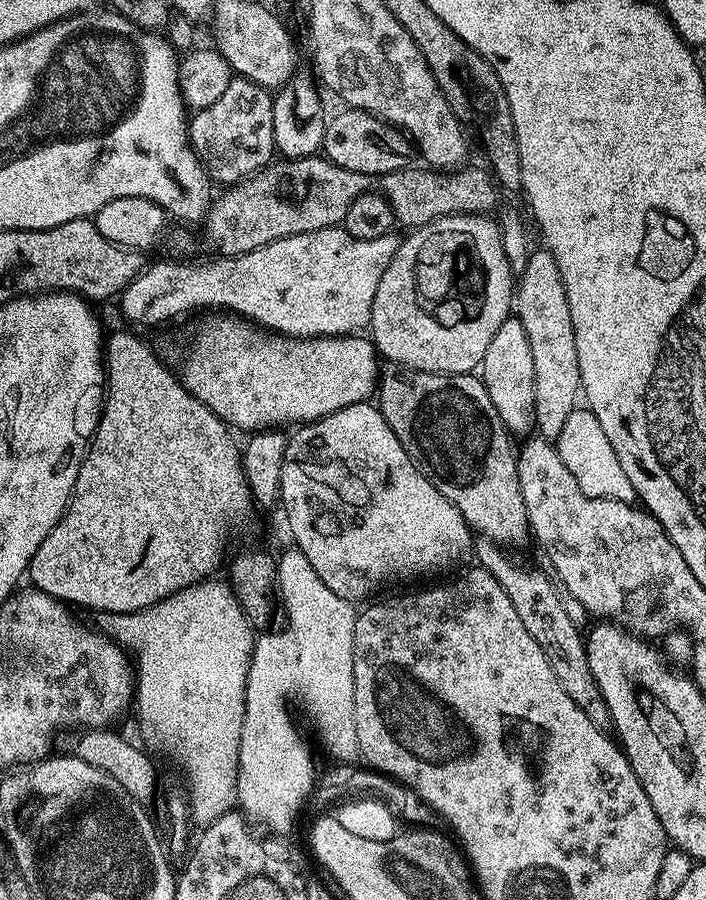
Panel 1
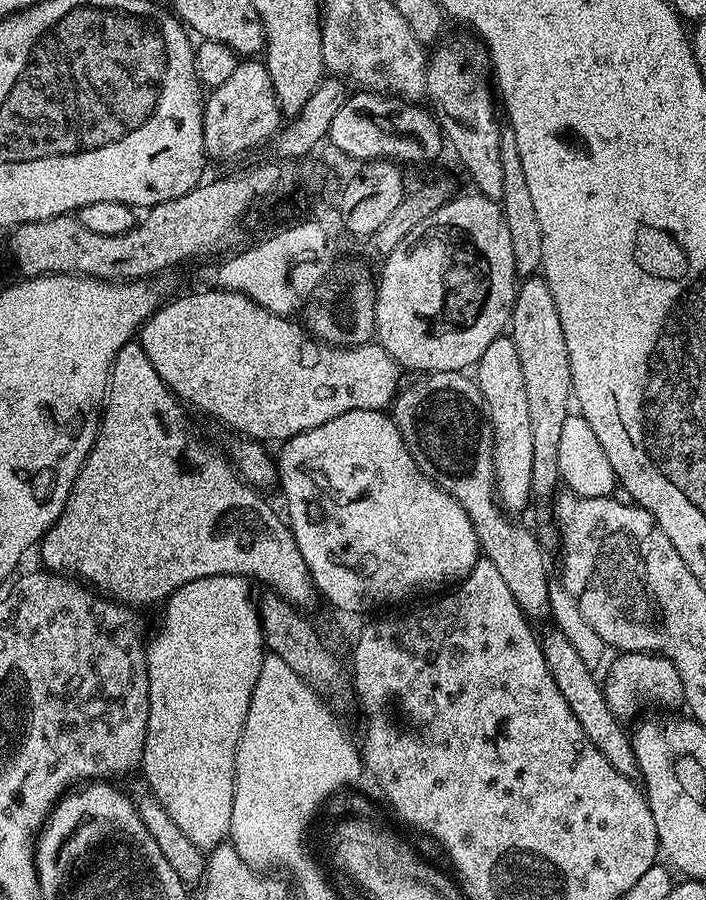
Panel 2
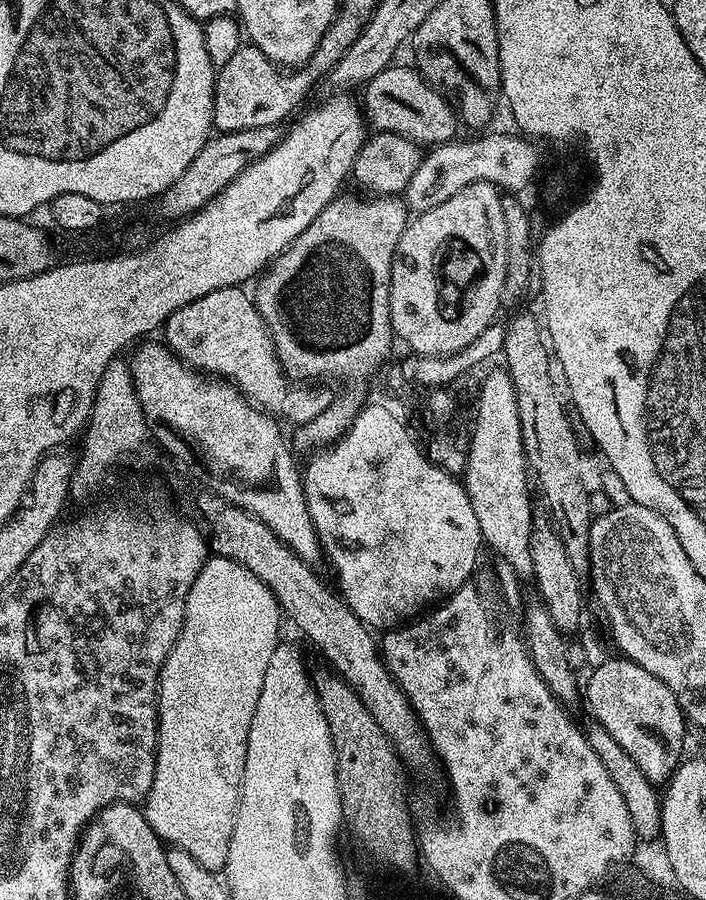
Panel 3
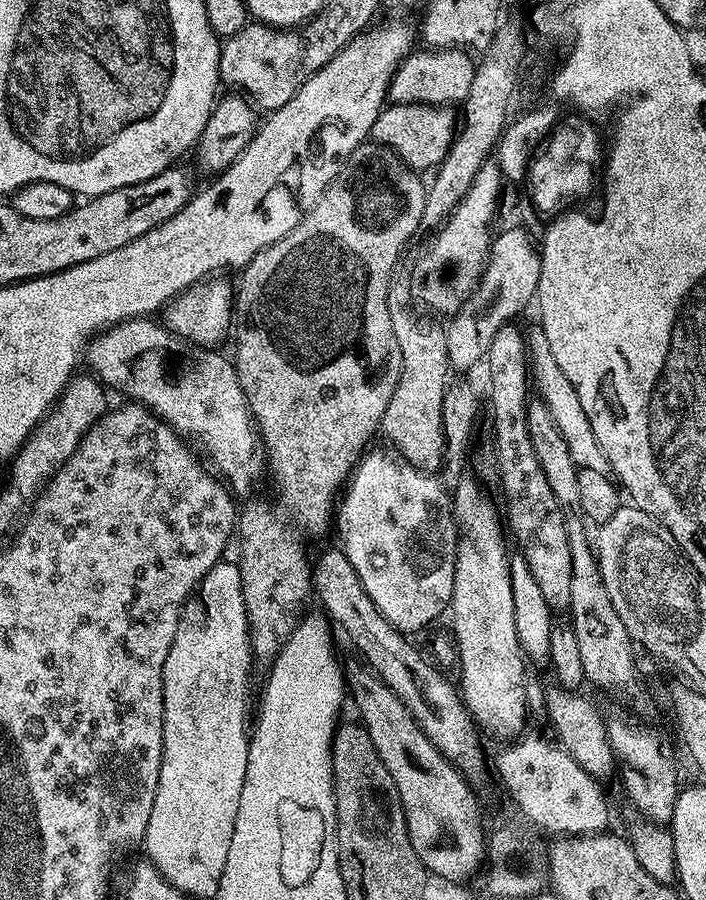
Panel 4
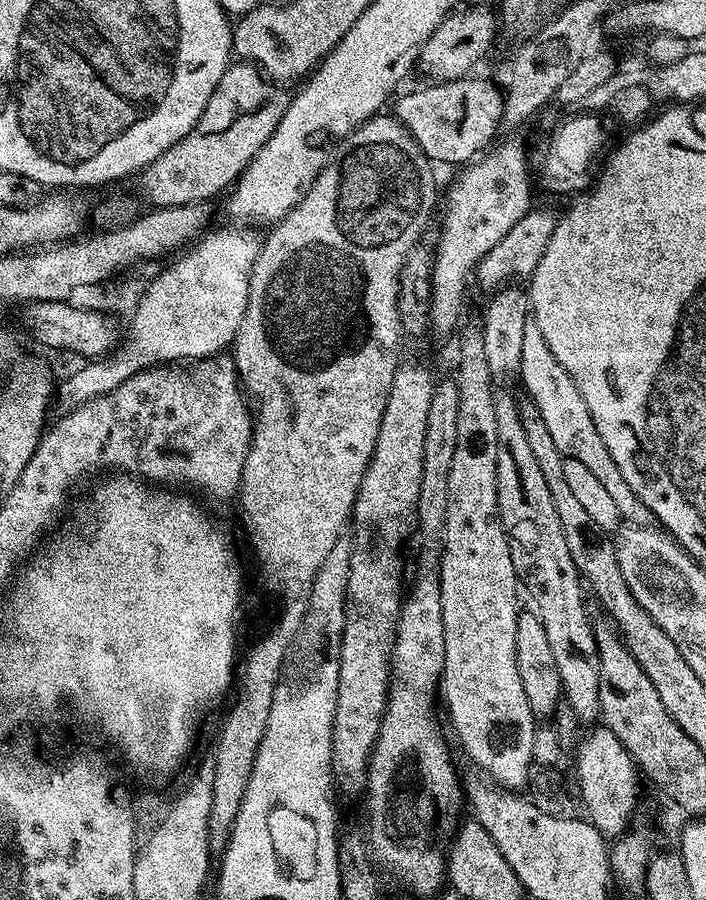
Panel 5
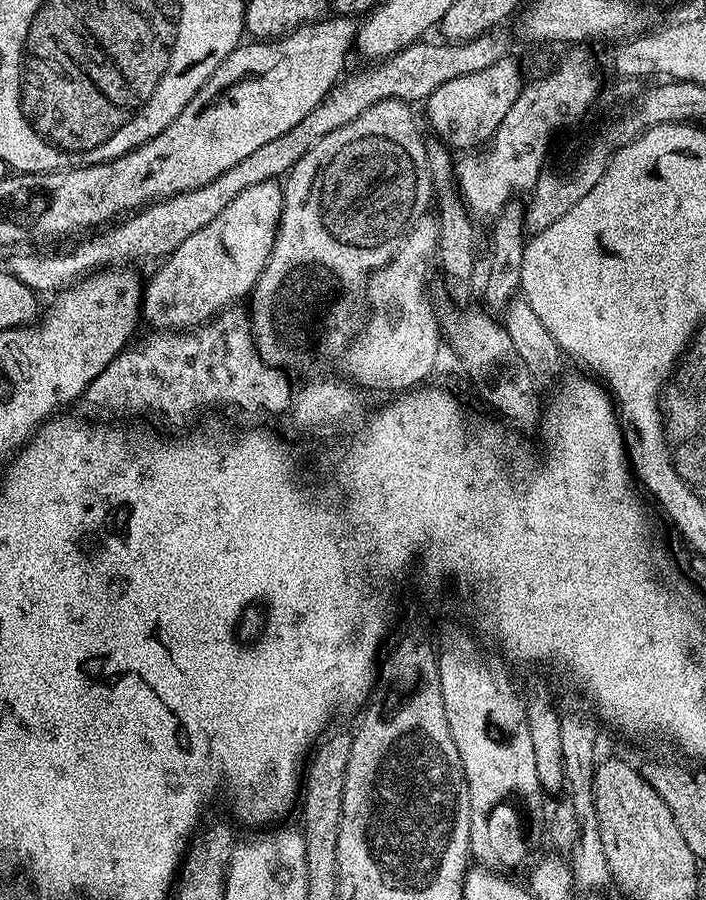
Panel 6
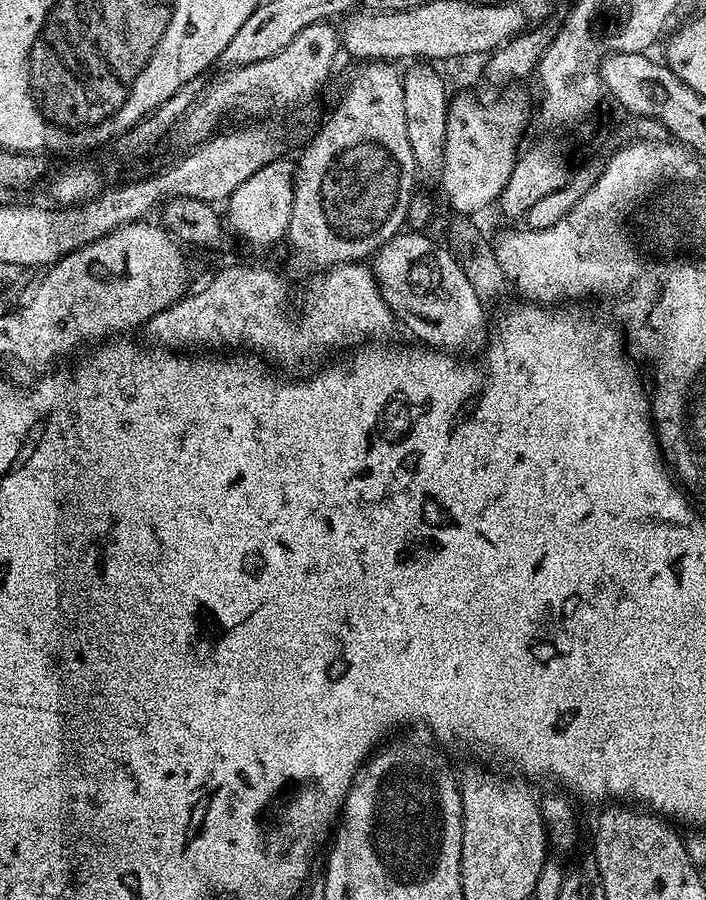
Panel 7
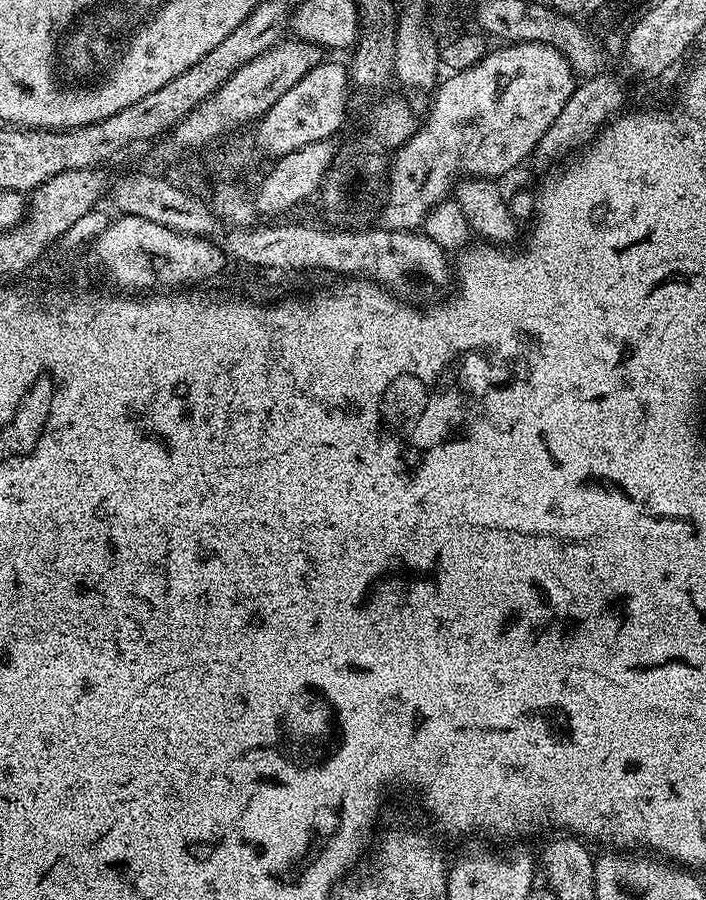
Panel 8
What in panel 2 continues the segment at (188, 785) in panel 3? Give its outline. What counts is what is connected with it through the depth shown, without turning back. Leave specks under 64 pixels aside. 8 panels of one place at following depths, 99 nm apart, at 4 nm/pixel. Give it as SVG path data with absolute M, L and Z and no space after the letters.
M207 576L186 582L168 597L160 629L146 644L150 714L142 773L152 787L151 795L174 818L182 834L202 850L217 848L230 836L236 751L266 655L258 604L248 587L249 581L242 576Z

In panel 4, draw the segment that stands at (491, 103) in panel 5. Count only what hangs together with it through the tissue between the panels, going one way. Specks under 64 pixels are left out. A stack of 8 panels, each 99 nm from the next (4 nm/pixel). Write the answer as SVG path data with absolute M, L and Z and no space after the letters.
M393 104L385 106L372 127L371 139L388 148L413 170L435 169L446 158L458 133L458 116L451 107L431 104Z

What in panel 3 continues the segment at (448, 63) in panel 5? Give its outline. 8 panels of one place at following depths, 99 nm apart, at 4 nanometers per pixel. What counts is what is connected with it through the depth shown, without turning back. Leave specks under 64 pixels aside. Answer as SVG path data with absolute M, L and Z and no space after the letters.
M400 62L393 63L363 85L363 92L364 119L371 127L373 124L376 132L398 134L421 146L446 144L457 135L458 120L449 97L441 89L432 87L415 67L403 68Z

